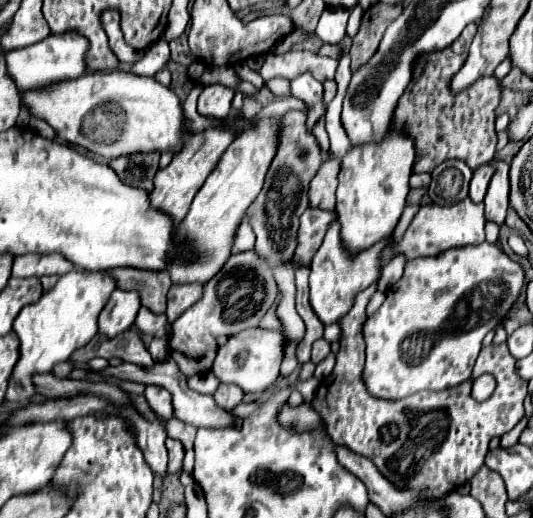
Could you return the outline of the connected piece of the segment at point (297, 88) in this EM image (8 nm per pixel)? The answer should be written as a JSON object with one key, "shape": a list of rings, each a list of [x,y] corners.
{"shape":[[[304,73],[292,81],[292,95],[304,99],[308,109],[308,129],[324,115],[326,107],[322,105],[322,83],[312,77],[312,73]]]}

